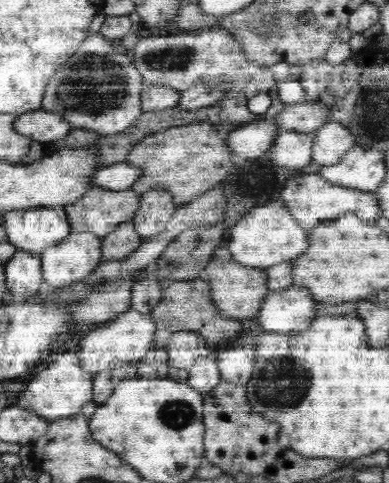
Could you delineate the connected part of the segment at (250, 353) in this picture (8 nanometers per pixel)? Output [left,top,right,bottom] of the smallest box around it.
[216,344,257,384]

